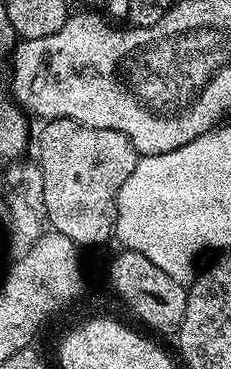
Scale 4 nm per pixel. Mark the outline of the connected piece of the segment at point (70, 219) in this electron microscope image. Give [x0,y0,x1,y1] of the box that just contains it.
[39,118,139,247]

